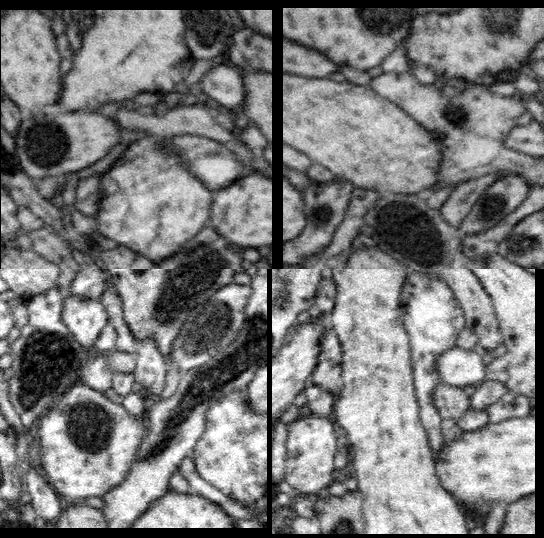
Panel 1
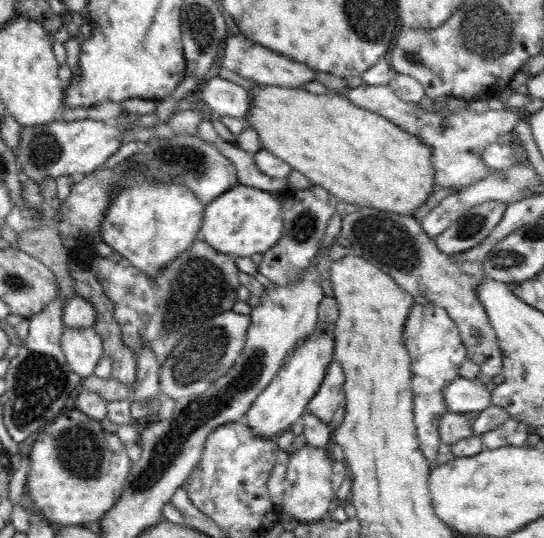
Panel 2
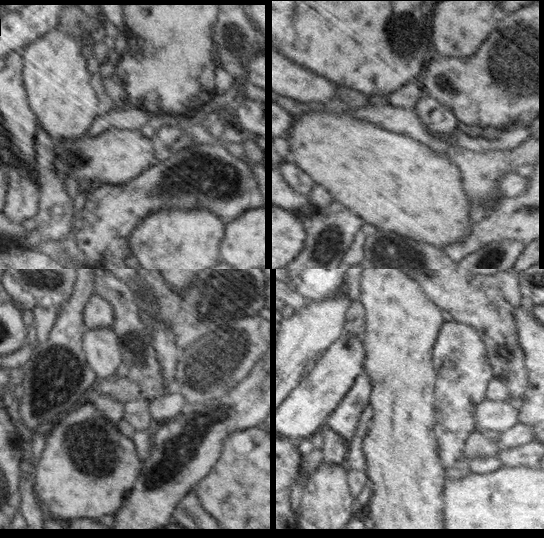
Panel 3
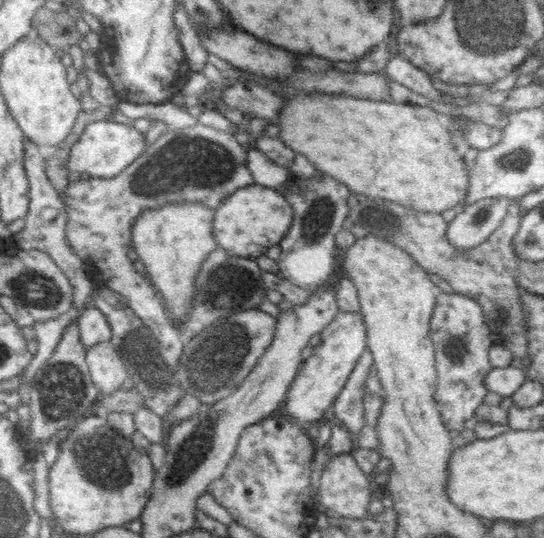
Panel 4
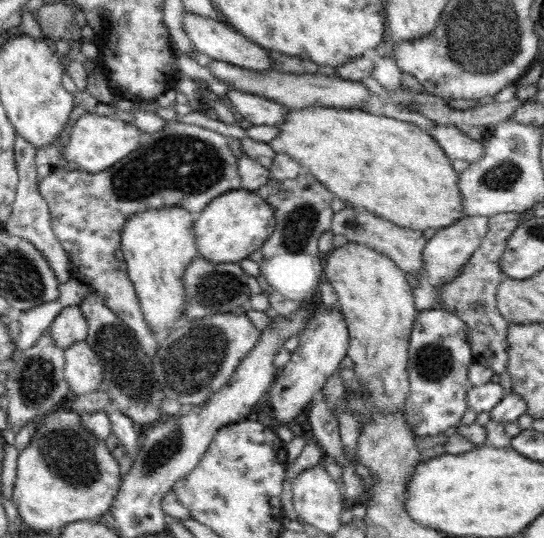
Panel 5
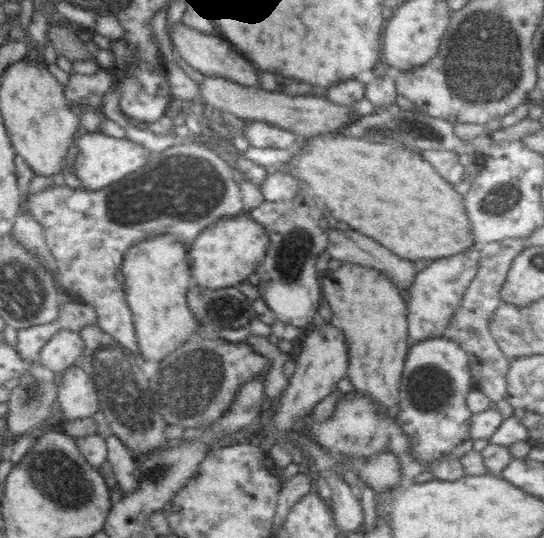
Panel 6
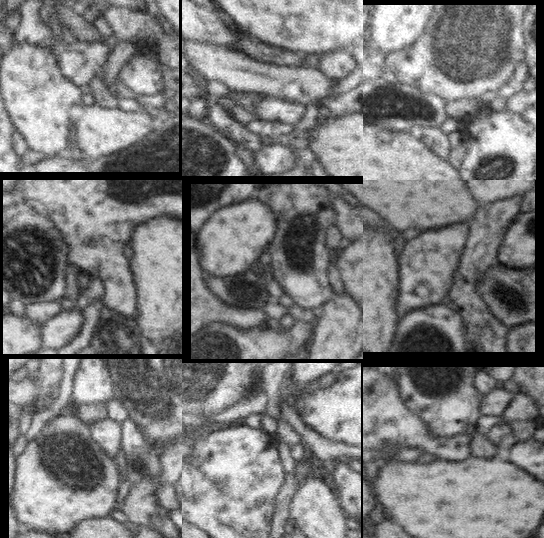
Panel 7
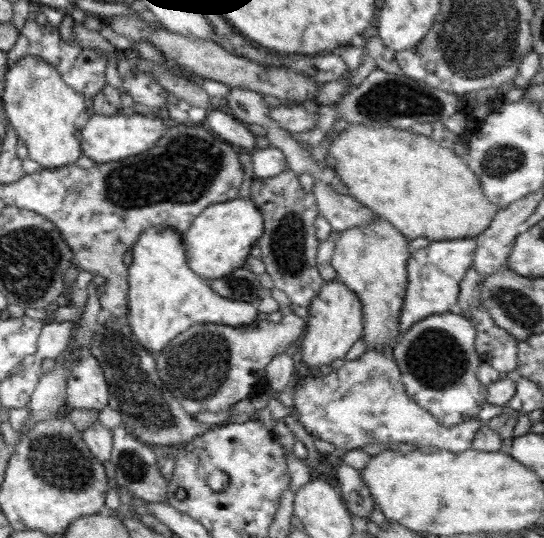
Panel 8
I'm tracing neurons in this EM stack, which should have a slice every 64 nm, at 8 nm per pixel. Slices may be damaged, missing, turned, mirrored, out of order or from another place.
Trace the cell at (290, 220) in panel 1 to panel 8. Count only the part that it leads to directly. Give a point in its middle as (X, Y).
(219, 241)

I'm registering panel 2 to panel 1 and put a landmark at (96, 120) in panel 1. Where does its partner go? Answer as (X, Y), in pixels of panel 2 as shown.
(91, 126)

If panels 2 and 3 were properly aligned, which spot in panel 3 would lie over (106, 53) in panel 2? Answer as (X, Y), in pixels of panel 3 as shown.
(139, 65)

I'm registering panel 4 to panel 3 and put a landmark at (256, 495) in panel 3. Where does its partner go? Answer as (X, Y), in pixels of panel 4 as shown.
(274, 486)

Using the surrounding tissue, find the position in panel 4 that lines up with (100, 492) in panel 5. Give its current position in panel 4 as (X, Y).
(131, 496)

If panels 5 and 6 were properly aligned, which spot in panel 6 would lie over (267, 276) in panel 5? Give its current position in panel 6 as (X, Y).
(264, 299)

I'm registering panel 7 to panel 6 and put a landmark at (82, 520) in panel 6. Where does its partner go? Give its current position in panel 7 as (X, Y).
(97, 500)

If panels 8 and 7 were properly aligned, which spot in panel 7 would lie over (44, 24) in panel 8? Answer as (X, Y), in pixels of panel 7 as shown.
(41, 16)

